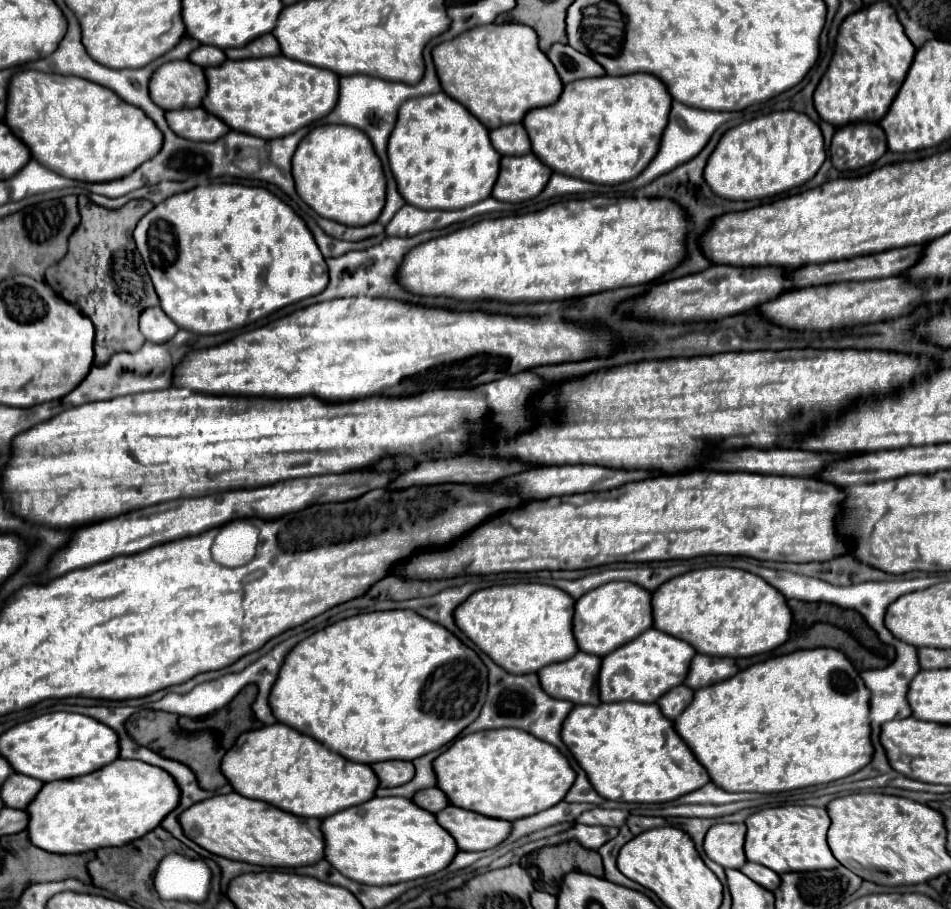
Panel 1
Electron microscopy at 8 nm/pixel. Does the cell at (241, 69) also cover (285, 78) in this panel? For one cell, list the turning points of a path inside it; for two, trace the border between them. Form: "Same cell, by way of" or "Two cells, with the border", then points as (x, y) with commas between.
Same cell, by way of (260, 65)

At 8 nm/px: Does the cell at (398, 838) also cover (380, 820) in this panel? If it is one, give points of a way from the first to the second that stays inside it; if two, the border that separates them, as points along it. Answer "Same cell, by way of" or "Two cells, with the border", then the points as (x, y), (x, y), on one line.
Same cell, by way of (399, 837)

